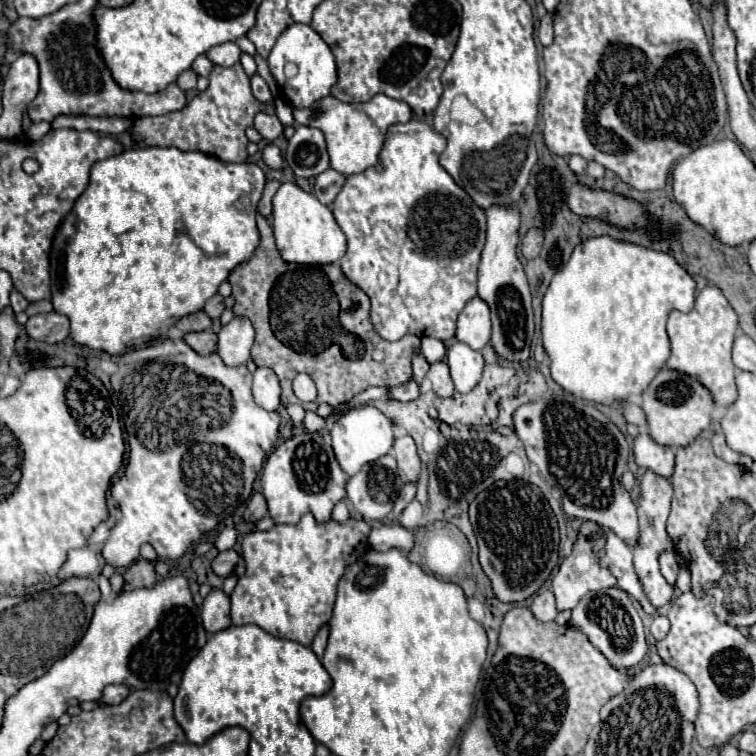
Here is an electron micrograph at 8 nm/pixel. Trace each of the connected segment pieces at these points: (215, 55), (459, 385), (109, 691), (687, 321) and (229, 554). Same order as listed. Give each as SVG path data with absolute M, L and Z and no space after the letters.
M225 42L225 44L217 44L207 52L207 58L223 68L233 66L235 62L239 62L241 58L241 48L235 42Z
M455 340L447 350L447 364L451 368L451 378L457 392L473 390L483 374L483 356L481 352L469 348L465 342Z
M113 684L113 686L107 686L99 698L101 704L121 704L129 694L129 688L123 686L123 684Z
M705 286L697 298L691 312L673 310L667 322L667 334L671 338L671 358L667 366L683 374L693 376L713 394L717 406L729 406L737 398L735 386L735 366L731 362L731 346L737 336L737 314L717 286Z
M235 550L219 552L219 556L213 560L213 572L217 576L229 576L229 574L233 574L237 560L239 560L239 554Z

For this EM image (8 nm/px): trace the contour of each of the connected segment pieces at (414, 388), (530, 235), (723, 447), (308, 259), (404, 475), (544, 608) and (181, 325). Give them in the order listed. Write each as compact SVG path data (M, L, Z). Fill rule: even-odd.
M411 378L409 382L405 382L397 388L391 388L389 396L395 400L401 400L401 402L409 402L409 400L415 400L419 394L421 394L421 386L415 382L415 378Z
M533 228L525 234L523 242L521 242L521 254L527 258L527 260L533 260L539 256L541 252L541 246L543 246L543 232L539 228Z
M717 432L717 434L713 436L711 442L713 442L713 450L715 450L715 454L717 454L721 460L725 460L725 462L733 462L733 464L739 462L739 454L727 446L723 432Z
M295 182L281 184L273 196L273 232L285 262L331 264L337 262L347 250L345 234L335 222L331 208L321 204L315 194L301 190Z
M399 436L393 444L393 456L399 464L399 476L403 482L417 482L421 474L421 460L411 436Z
M539 590L531 602L531 612L541 622L551 622L559 614L555 608L555 598L551 590Z
M195 312L177 322L177 328L183 332L201 332L211 328L211 318L205 312Z

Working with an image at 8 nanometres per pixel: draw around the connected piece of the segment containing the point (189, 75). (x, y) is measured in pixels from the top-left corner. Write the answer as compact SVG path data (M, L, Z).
M185 70L185 72L181 72L179 78L177 78L177 86L179 86L181 90L185 90L185 92L195 90L195 86L197 86L197 74L195 74L193 70Z

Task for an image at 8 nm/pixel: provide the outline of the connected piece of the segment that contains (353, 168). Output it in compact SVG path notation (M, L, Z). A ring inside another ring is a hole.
M375 94L369 102L363 102L363 104L347 104L333 96L325 96L311 108L293 108L293 118L297 124L319 128L325 134L331 168L335 168L337 172L345 176L363 172L369 166L373 166L383 146L387 128L397 122L409 122L411 116L413 114L411 114L409 104L389 98L385 94Z

